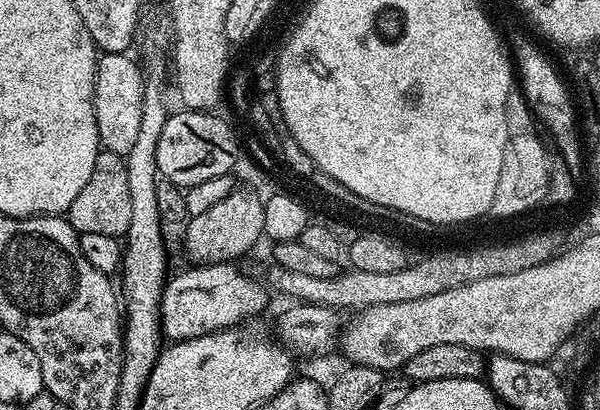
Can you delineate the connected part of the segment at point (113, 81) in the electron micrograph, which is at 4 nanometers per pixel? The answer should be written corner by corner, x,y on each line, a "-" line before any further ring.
101,54
97,60
95,72
95,92
93,93
93,107
95,108
95,124
99,132
99,140
104,149
122,156
131,152
135,139
139,133
139,123
143,121
143,84
145,76
136,57
129,58
124,54

